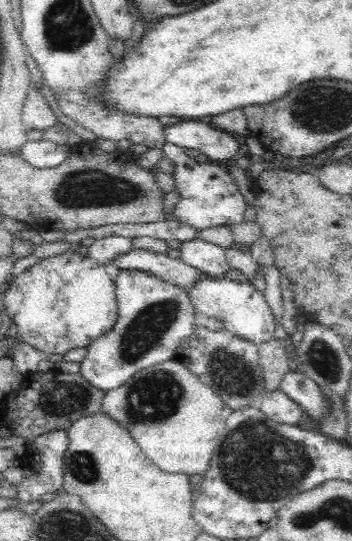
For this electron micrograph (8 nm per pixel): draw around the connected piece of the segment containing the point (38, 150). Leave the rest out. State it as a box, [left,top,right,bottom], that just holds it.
[21,140,70,169]

